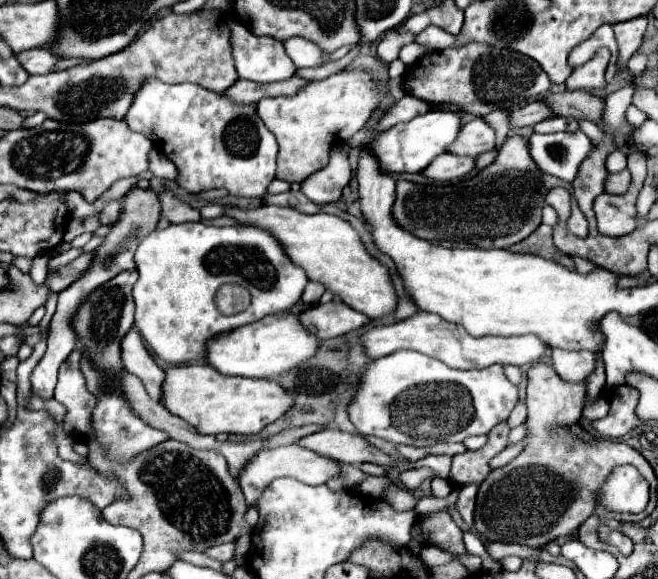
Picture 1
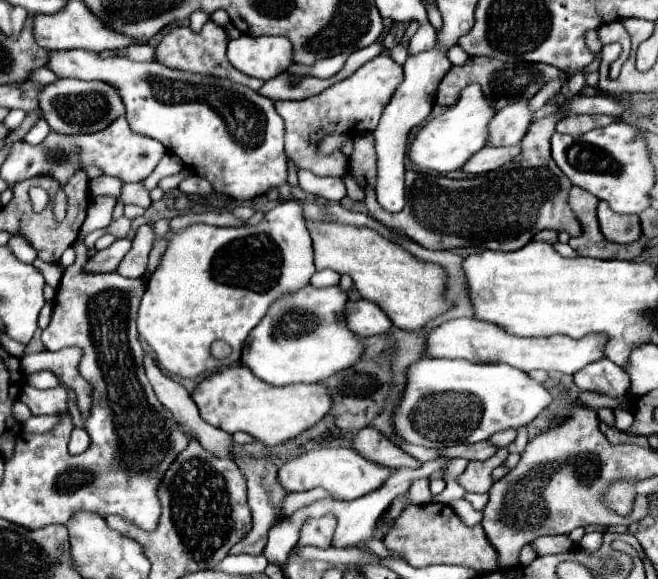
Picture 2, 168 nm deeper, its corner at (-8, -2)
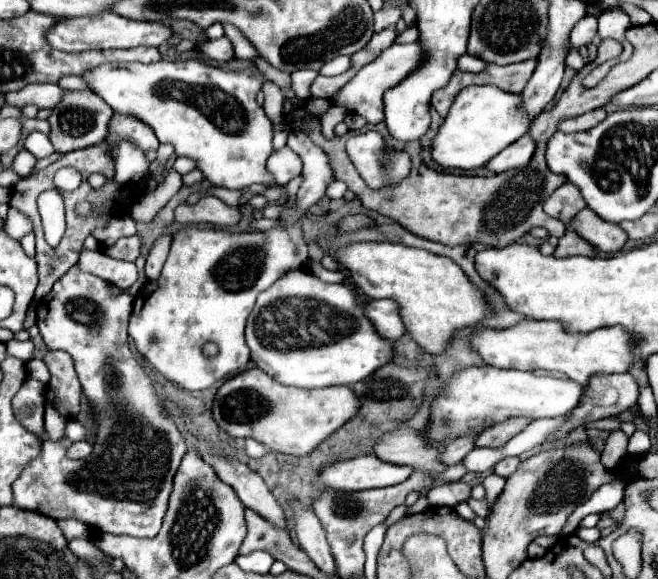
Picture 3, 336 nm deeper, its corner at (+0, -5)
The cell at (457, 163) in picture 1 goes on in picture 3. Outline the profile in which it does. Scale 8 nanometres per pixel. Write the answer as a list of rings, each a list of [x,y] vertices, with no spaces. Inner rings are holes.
[[[530,135],[520,137],[516,143],[508,145],[504,151],[500,151],[496,155],[496,159],[492,159],[492,163],[488,163],[486,167],[494,173],[502,173],[508,169],[518,169],[518,167],[526,167],[532,159],[536,151],[536,143]]]

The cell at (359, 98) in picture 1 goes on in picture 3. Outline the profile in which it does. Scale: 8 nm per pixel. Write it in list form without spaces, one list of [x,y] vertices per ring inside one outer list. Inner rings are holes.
[[[420,41],[414,43],[394,43],[392,47],[388,47],[386,51],[380,53],[378,59],[374,59],[372,63],[364,65],[334,97],[332,103],[334,105],[346,105],[348,111],[352,113],[360,113],[362,117],[368,119],[368,123],[380,123],[384,119],[384,101],[382,95],[384,91],[396,87],[400,81],[404,81],[412,71],[416,71],[424,61],[424,49],[420,45]]]

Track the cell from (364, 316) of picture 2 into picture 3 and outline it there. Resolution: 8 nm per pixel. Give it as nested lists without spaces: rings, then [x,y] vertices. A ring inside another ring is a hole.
[[[378,299],[366,305],[366,315],[376,323],[376,331],[390,341],[400,339],[406,333],[406,327],[400,317],[400,307],[392,299]]]

